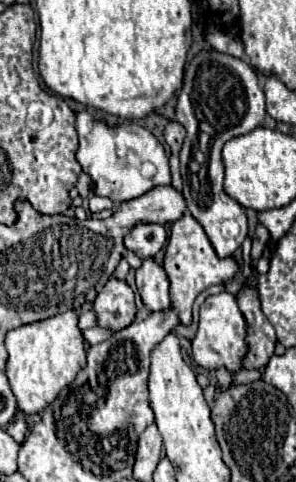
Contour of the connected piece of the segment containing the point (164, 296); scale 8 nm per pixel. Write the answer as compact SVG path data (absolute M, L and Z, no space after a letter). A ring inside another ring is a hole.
M151 256L143 258L141 268L137 268L137 290L143 304L155 312L171 306L171 284L163 266Z

